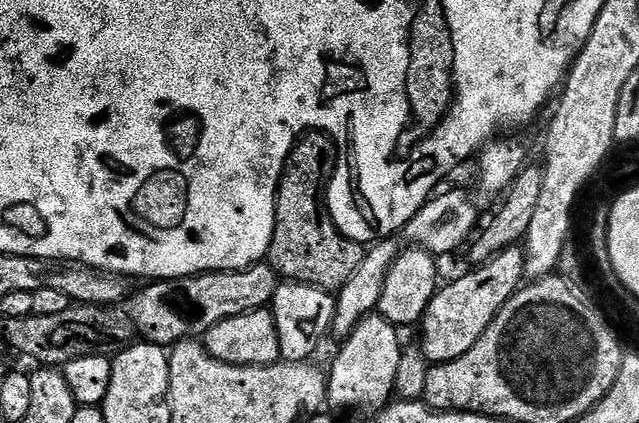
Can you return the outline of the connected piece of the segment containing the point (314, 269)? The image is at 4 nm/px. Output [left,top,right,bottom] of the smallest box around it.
[266,130,358,290]

